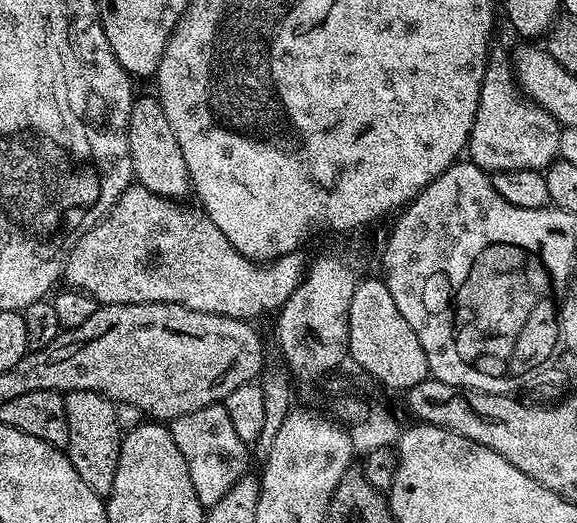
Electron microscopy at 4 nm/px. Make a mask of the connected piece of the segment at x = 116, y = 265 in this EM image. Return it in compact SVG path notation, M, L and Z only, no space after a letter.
M137 182L131 183L130 187L124 190L124 194L112 206L112 210L106 217L101 220L92 230L88 230L88 234L84 234L72 249L69 256L66 257L66 266L64 276L73 287L89 293L98 301L99 305L103 304L183 304L188 310L196 310L204 314L216 314L217 316L227 316L233 320L245 320L254 322L257 316L266 316L277 313L288 302L288 298L296 290L296 286L302 281L304 275L304 263L302 264L301 251L289 252L283 256L277 256L275 260L269 262L259 262L248 259L244 254L240 254L236 250L236 246L232 246L232 242L228 242L228 238L224 238L224 234L220 234L220 230L215 224L206 217L206 213L201 210L192 212L188 208L178 208L179 206L173 200L167 200L164 196L152 194L152 190L148 190Z

